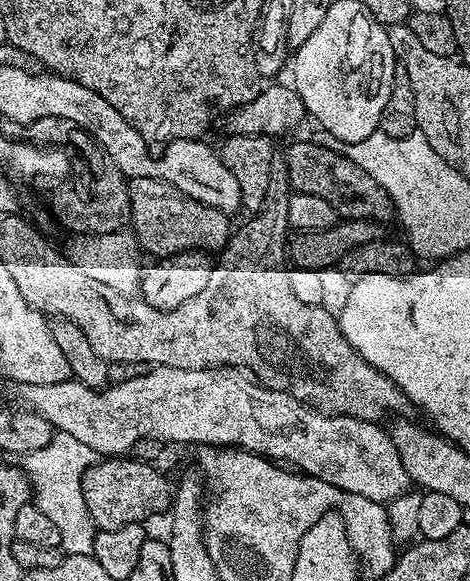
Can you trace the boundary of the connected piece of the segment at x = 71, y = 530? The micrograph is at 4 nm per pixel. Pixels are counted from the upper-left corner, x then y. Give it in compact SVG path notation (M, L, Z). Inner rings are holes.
M60 431L55 432L44 449L31 451L22 463L23 471L30 477L33 502L59 530L60 548L66 555L91 555L94 552L96 528L84 504L82 481L86 469L97 461L93 449L81 444L72 434Z

